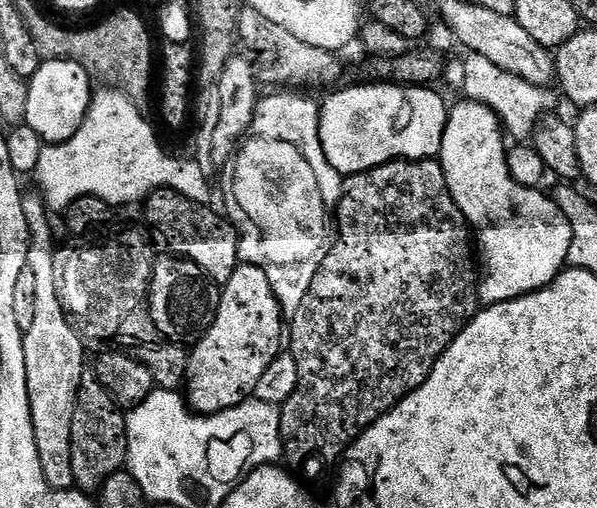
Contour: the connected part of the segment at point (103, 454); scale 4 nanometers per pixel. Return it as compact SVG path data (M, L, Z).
M94 376L84 377L79 386L72 420L71 464L77 489L83 492L97 491L108 476L126 466L126 414Z

